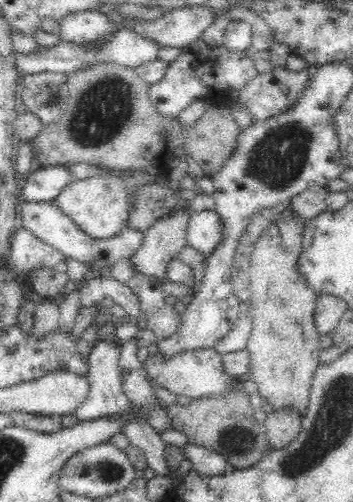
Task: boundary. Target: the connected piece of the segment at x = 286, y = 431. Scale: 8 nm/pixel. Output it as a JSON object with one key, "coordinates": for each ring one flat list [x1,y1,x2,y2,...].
{"coordinates":[[296,409,268,414,263,424,268,441,274,451,283,450,292,445,301,432,301,417]]}

